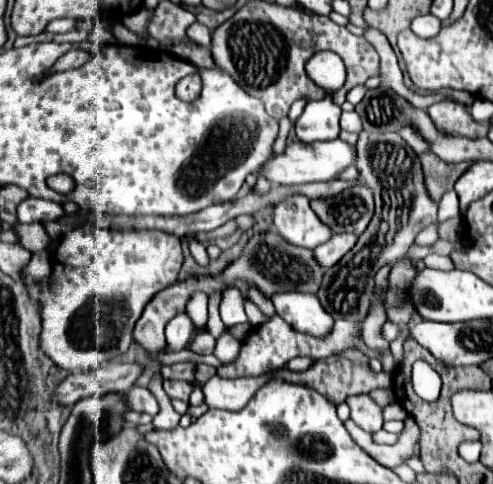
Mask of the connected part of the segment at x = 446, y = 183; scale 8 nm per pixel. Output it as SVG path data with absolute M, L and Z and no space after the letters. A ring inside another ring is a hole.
M426 151L420 155L424 177L426 177L426 189L432 199L440 201L440 197L454 187L458 177L472 165L472 161L466 163L446 163L440 157L434 157L434 153Z

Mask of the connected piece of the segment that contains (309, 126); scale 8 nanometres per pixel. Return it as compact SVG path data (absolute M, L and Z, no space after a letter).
M330 97L322 101L308 101L304 113L298 117L294 129L300 141L328 141L336 139L340 133L340 107L332 103Z

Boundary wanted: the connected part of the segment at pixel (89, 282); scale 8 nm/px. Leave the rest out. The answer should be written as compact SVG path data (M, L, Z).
M84 225L84 227L78 227L74 231L70 231L62 241L60 245L56 247L54 251L54 265L52 265L52 275L48 277L50 285L44 287L44 289L30 289L30 297L34 297L36 301L42 303L40 307L40 315L42 315L42 335L40 335L40 347L42 351L62 369L68 369L68 371L90 371L90 369L96 369L100 363L112 359L112 357L118 357L122 355L130 343L132 343L132 329L138 321L138 317L142 315L142 309L144 305L158 293L162 291L164 287L172 285L178 277L178 271L182 267L182 247L180 247L180 239L170 235L170 233L160 233L160 231L110 231L110 229L98 229L98 227L92 227L92 225Z

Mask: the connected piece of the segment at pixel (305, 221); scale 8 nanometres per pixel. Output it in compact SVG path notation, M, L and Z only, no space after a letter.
M302 195L286 197L286 201L274 209L274 229L278 229L278 235L290 241L290 245L304 249L314 249L332 237L330 229L320 223L308 199Z

